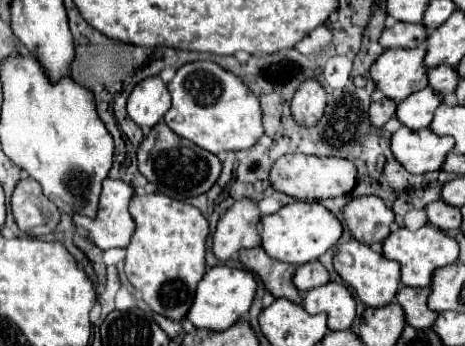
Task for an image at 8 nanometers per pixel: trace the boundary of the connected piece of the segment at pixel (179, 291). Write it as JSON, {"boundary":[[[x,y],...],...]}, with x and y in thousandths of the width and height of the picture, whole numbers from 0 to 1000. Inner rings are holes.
{"boundary":[[[342,558],[290,564],[282,581],[282,621],[290,633],[290,673],[269,743],[273,806],[333,905],[372,928],[394,928],[415,882],[424,818],[441,795],[449,639],[424,598]]]}

